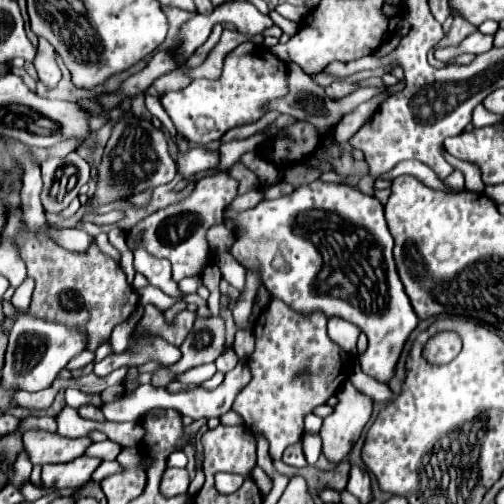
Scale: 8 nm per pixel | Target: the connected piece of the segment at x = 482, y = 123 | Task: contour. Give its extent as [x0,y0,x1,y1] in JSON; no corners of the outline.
[471,105,503,127]

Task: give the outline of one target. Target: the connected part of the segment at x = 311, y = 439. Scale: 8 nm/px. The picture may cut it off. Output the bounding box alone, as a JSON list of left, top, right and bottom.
[303,433,321,465]

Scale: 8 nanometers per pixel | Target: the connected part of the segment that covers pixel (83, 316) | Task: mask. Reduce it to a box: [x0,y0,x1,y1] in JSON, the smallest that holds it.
[3,193,139,351]

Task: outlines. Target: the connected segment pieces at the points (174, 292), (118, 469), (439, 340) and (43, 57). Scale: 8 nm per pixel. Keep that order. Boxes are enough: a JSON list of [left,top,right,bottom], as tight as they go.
[[135,249,185,297],[93,461,123,481],[423,331,461,365],[33,39,61,87]]

